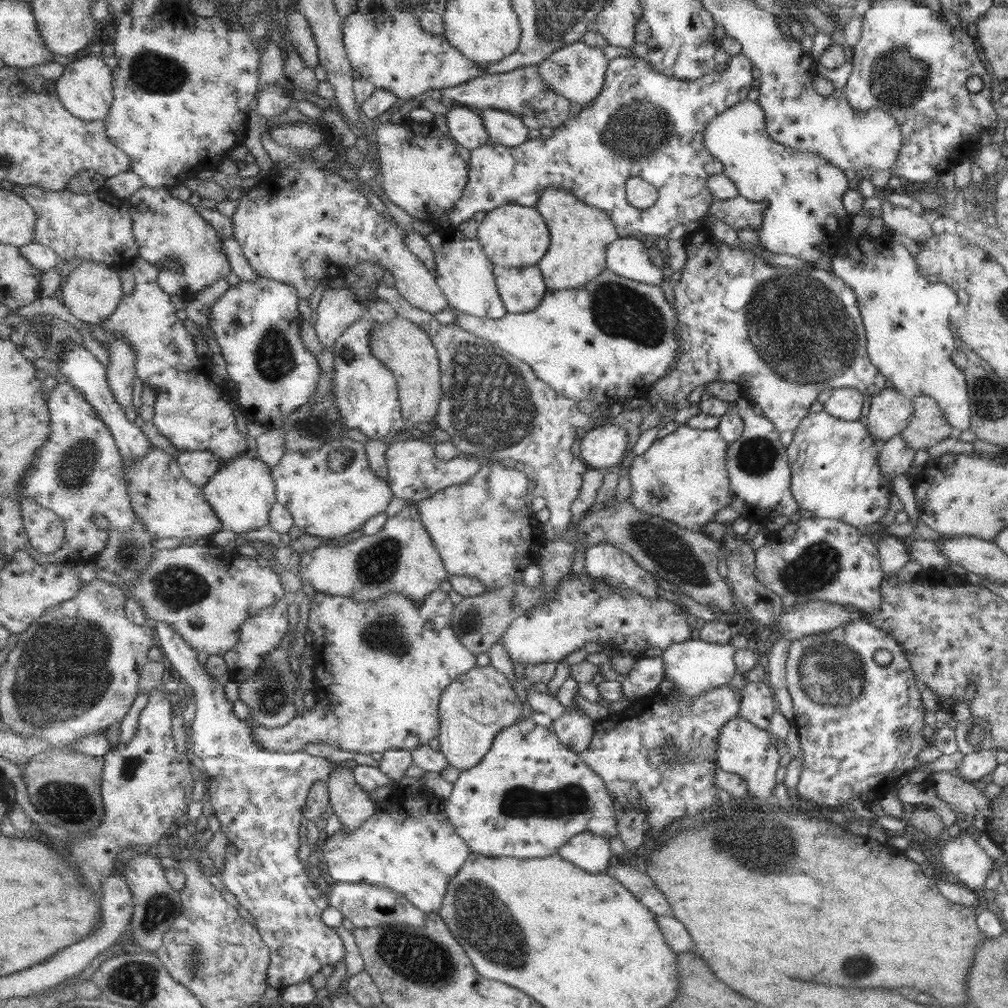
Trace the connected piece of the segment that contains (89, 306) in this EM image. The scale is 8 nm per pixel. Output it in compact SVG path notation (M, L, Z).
M84 260L69 275L61 294L65 306L71 310L75 317L85 323L101 325L106 319L114 315L116 309L120 307L125 295L125 285L118 268L110 267L108 264Z

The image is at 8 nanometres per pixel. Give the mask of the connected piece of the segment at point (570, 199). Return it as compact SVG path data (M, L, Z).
M547 189L538 206L545 216L553 236L553 244L545 259L539 265L544 272L548 288L568 290L582 288L596 280L602 272L609 270L610 248L622 238L618 225L608 212L586 204L574 192Z

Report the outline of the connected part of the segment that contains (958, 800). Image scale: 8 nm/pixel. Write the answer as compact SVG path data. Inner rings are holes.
M938 771L932 773L930 779L934 781L934 789L940 799L946 801L957 812L964 812L970 816L990 816L992 801L986 793L978 790L972 782L966 781L952 771Z

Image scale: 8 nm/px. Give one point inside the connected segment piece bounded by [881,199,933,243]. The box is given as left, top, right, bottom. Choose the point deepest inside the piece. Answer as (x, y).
(910, 222)

